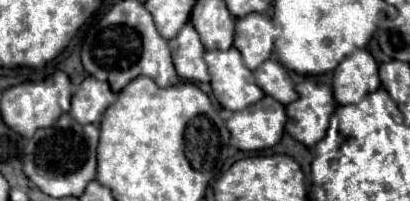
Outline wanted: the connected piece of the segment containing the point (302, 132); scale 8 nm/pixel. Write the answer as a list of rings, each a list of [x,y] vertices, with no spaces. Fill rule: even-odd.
[[[304,80],[296,84],[296,90],[300,98],[286,106],[286,132],[298,142],[314,146],[326,136],[336,100],[330,86],[316,80]]]

